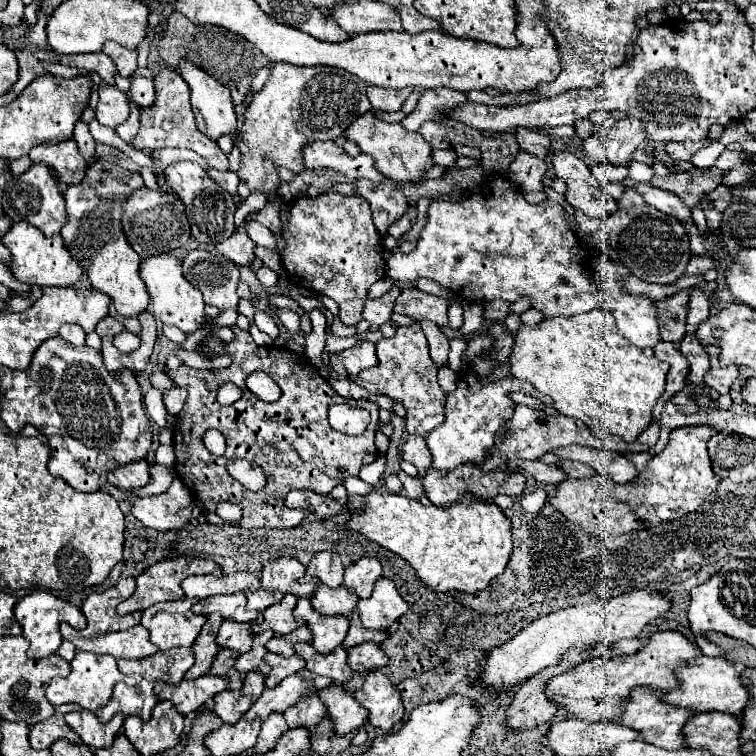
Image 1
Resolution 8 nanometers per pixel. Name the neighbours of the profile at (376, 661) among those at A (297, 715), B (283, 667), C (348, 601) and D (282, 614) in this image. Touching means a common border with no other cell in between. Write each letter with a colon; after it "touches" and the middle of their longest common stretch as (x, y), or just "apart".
A: apart
B: apart
C: apart
D: apart

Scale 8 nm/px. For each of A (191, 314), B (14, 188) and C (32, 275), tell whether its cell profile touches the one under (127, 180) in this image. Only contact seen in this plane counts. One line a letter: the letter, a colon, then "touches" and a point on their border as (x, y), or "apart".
A: touches (145, 285)
B: touches (66, 211)
C: touches (70, 253)

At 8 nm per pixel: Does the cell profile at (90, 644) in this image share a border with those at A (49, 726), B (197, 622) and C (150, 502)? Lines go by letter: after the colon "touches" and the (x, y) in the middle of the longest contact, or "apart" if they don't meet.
A: apart
B: touches (149, 636)
C: apart

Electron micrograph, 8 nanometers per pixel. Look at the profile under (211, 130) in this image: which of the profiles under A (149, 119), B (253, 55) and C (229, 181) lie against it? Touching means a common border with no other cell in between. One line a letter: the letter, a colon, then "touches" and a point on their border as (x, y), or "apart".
A: touches (192, 111)
B: touches (209, 75)
C: apart

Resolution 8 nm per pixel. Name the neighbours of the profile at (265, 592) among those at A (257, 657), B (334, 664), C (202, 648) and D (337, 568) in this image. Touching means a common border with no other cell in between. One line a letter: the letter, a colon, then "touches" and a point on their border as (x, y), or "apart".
A: apart
B: apart
C: apart
D: touches (311, 576)

